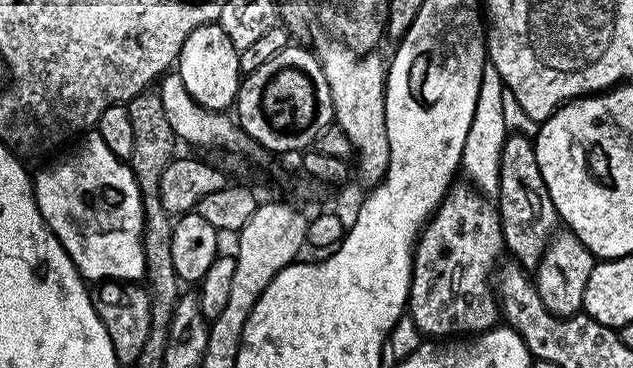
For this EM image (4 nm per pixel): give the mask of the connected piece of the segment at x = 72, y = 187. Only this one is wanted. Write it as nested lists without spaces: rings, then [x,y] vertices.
[[[98,134],[84,135],[78,144],[79,148],[73,149],[64,160],[57,161],[51,169],[43,168],[34,173],[35,201],[41,210],[41,218],[45,218],[84,281],[142,281],[147,275],[143,249],[143,199],[131,165],[113,154]]]

